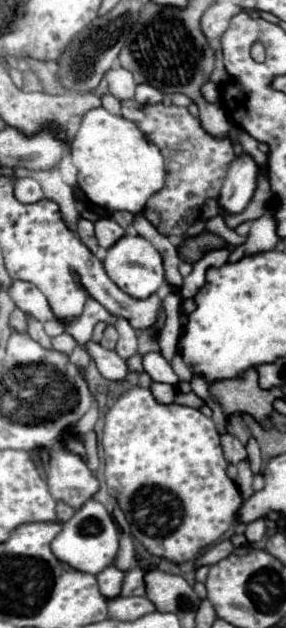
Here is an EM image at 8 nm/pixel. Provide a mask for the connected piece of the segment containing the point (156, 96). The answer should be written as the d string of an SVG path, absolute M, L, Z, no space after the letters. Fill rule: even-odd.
M139 84L135 90L135 100L139 104L159 104L163 100L163 94L149 84Z

